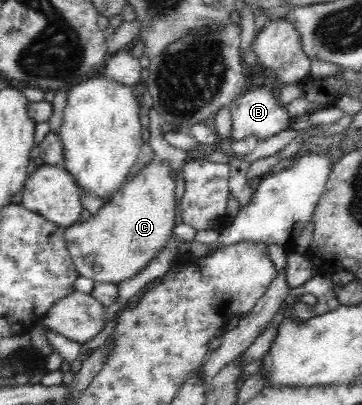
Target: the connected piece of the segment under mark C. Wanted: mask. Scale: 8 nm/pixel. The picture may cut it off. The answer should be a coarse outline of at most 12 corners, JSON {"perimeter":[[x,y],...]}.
{"perimeter":[[152,161],[64,229],[79,276],[115,285],[173,236],[175,179]]}

